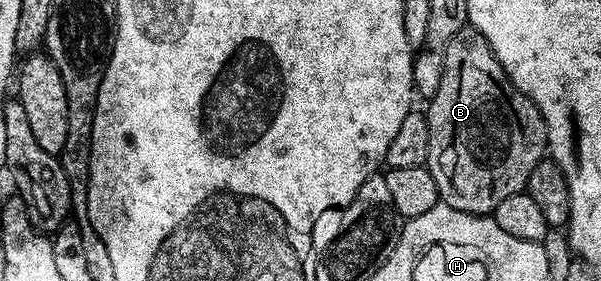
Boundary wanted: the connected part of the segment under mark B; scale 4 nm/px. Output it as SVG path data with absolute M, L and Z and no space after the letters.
M470 25L449 41L441 85L437 85L437 93L426 106L429 157L425 166L433 181L437 181L440 200L458 211L490 216L505 197L518 195L526 188L529 173L533 173L536 165L548 154L547 126L537 105L511 84L489 41L485 41L485 37Z

